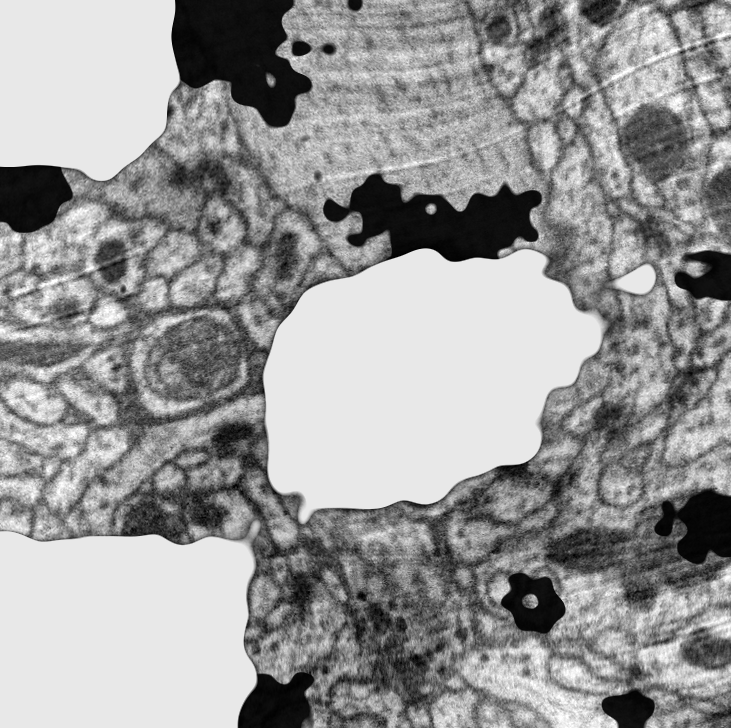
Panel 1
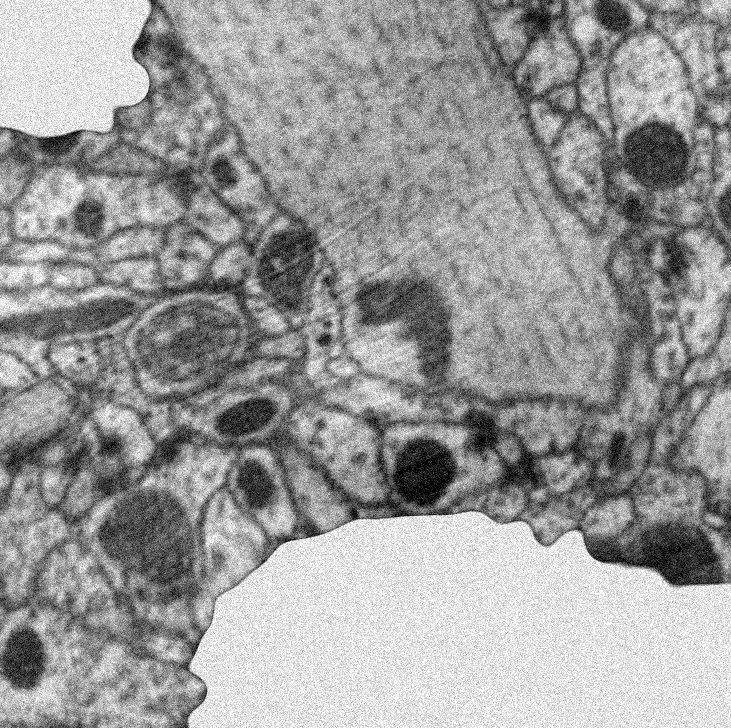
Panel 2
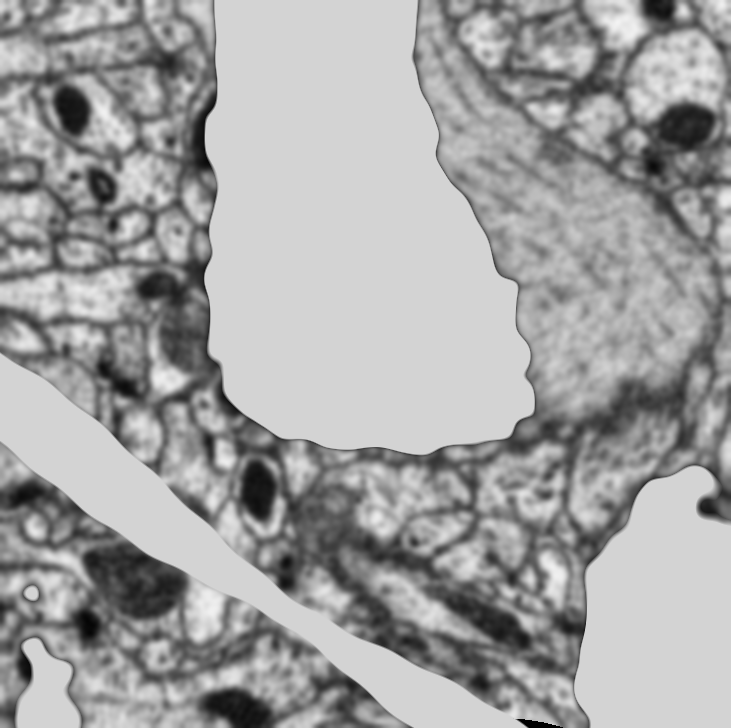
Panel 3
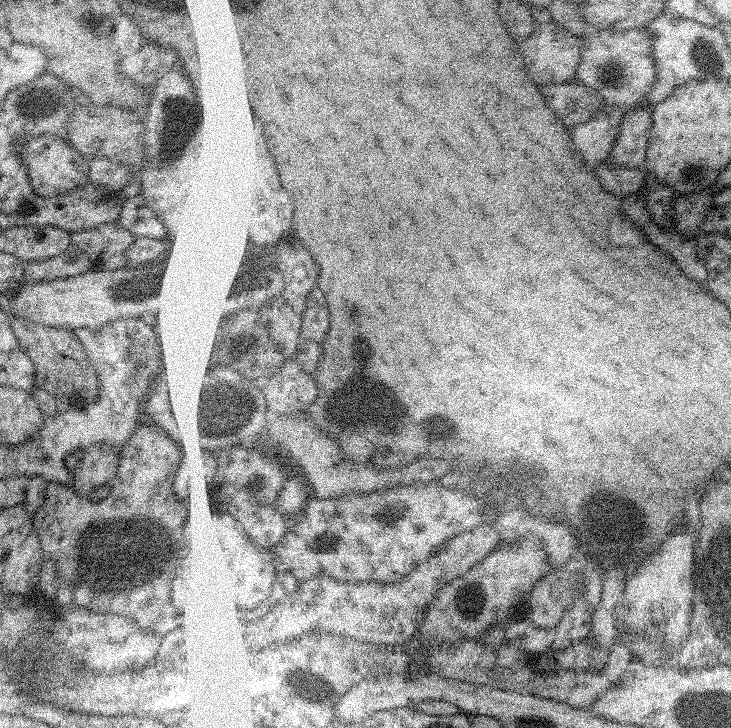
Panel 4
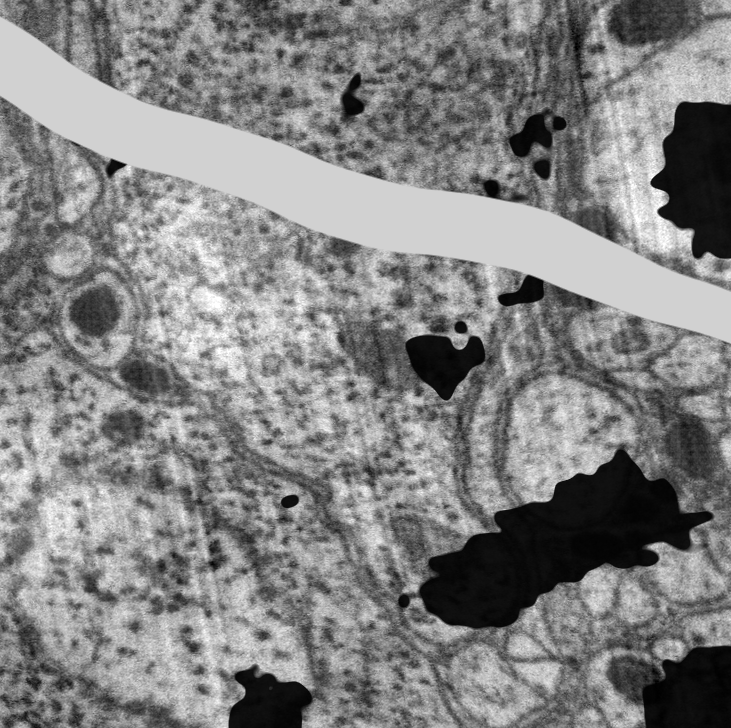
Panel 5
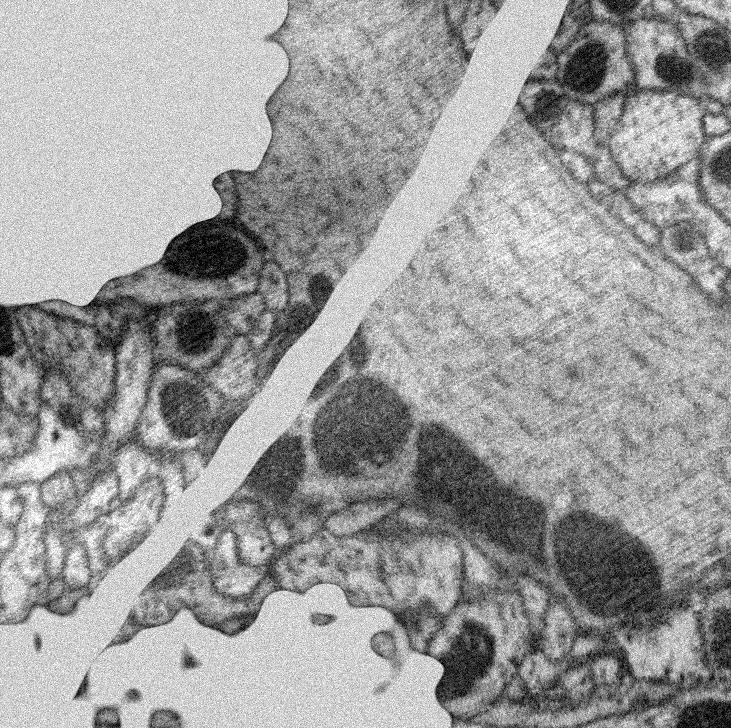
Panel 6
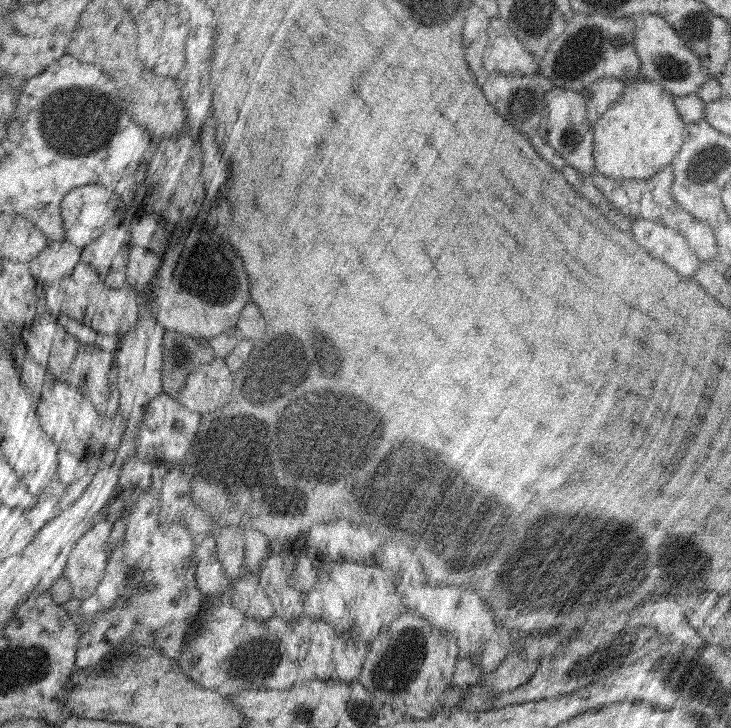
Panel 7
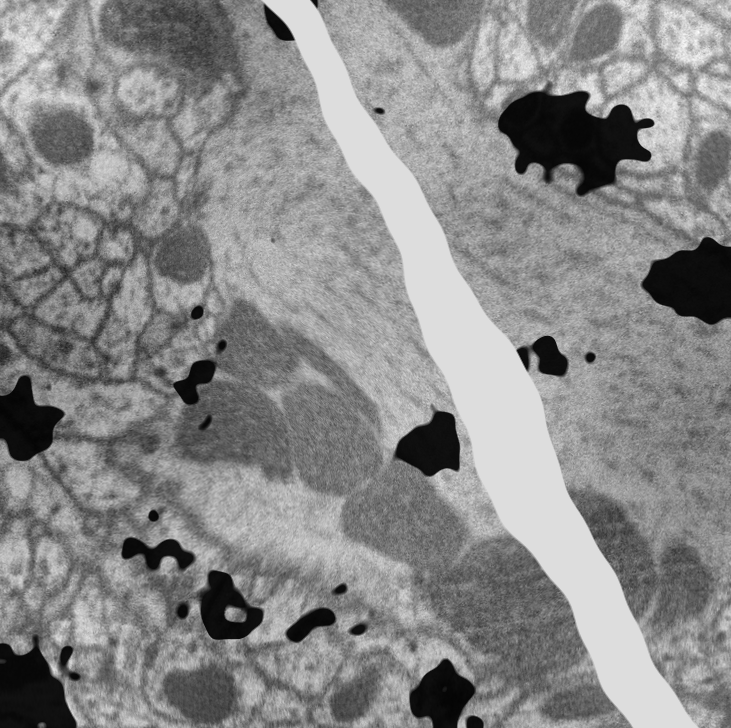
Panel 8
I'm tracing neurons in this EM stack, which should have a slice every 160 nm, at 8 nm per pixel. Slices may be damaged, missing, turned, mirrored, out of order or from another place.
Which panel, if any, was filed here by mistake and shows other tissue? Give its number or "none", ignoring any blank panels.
5

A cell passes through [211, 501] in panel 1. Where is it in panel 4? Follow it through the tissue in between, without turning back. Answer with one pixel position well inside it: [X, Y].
[245, 566]

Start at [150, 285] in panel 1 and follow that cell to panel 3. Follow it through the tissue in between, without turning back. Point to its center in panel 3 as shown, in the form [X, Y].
[149, 252]

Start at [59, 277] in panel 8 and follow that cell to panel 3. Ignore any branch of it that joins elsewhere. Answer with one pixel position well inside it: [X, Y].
[135, 224]

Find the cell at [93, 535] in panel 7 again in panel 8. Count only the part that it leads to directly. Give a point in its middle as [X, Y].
[53, 560]

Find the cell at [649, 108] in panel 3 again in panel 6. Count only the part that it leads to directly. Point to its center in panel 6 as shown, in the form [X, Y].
[659, 131]

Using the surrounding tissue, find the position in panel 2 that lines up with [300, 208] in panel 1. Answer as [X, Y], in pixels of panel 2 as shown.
[304, 203]

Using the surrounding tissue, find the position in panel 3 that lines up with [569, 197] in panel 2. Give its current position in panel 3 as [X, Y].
[590, 171]

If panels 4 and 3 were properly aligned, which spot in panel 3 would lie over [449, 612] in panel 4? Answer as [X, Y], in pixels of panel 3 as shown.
[439, 589]

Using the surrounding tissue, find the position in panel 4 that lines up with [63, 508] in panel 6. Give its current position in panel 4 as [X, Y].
[44, 501]

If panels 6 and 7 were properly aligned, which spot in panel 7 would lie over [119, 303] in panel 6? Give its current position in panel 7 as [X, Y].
[132, 334]

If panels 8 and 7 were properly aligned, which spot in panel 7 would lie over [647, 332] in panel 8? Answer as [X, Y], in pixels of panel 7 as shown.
[623, 355]

